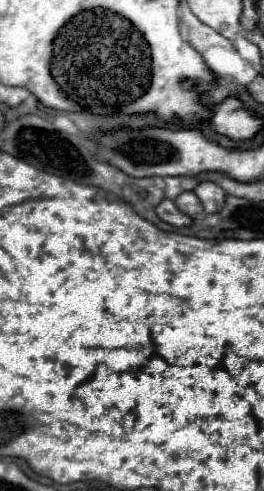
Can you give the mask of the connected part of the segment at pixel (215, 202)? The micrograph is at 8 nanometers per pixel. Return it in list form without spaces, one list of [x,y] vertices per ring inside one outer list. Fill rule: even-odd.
[[[200,182],[196,188],[194,188],[194,194],[200,198],[206,214],[212,214],[212,212],[218,212],[222,210],[224,206],[224,198],[226,198],[226,192],[216,184],[216,182]]]

